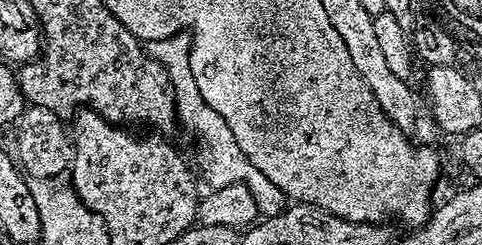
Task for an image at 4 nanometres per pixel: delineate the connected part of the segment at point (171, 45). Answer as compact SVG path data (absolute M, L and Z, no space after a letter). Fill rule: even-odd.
M180 32L162 38L154 43L149 50L150 57L160 62L171 81L171 87L175 93L175 113L178 125L183 125L191 134L199 137L199 154L203 157L203 178L208 182L211 190L225 188L229 184L241 184L249 188L253 196L253 204L257 204L260 215L263 218L272 218L283 213L285 209L285 196L273 180L268 180L262 172L257 172L253 164L249 164L249 156L237 148L237 140L233 140L233 132L229 132L229 124L205 104L205 96L197 89L197 80L193 80L193 68L191 67L191 36L186 32Z

